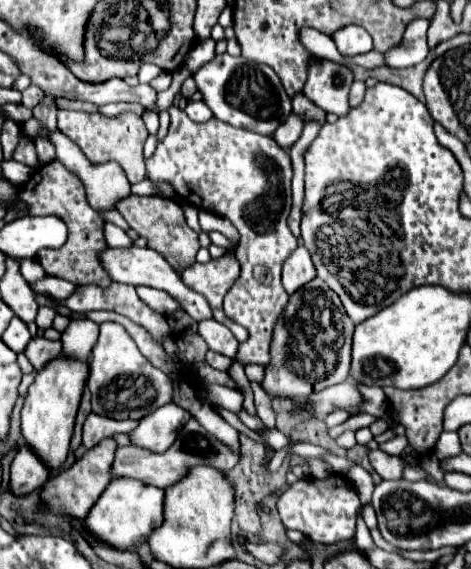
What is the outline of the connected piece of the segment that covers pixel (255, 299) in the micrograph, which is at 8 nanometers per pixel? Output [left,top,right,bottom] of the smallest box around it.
[145,108,297,366]

